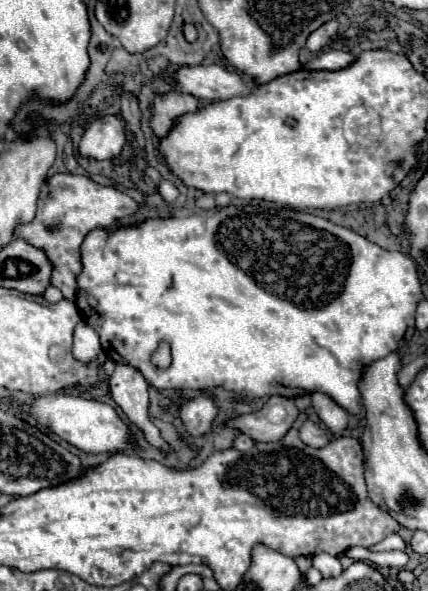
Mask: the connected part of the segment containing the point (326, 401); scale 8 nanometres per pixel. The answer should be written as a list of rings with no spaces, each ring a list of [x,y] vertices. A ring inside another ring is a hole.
[[[313,392],[311,394],[311,402],[313,402],[313,408],[317,412],[317,416],[321,418],[321,422],[333,432],[333,434],[343,434],[347,430],[347,412],[335,404],[329,396],[321,394],[321,392]]]

